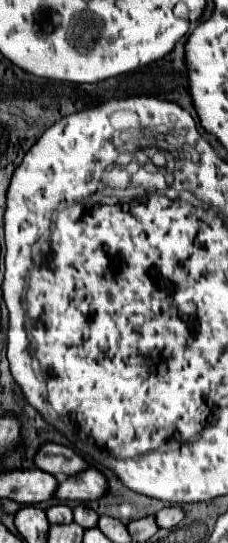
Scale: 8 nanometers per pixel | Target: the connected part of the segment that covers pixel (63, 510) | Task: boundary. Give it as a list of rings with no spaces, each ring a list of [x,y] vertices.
[[[54,505],[46,511],[46,515],[48,515],[50,523],[72,523],[74,521],[72,509],[66,505]]]

